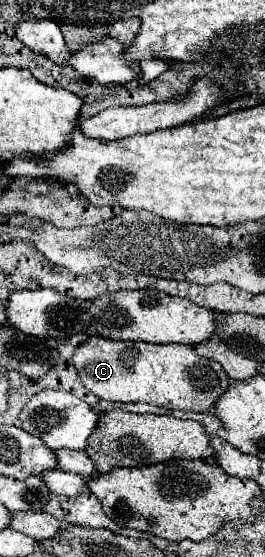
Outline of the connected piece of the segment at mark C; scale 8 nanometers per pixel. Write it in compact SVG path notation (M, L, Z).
M90 337L74 351L72 363L82 379L82 385L106 401L120 403L152 403L182 411L210 411L216 399L230 385L224 369L210 359L204 359L186 345L154 345L134 341L114 341L104 337Z

